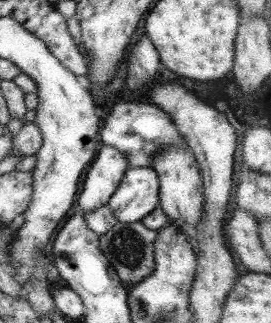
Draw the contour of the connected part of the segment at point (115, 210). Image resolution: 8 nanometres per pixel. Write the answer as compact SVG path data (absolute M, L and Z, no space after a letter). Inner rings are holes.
M149 166L128 167L106 204L117 222L140 222L158 206L158 189L157 174Z

